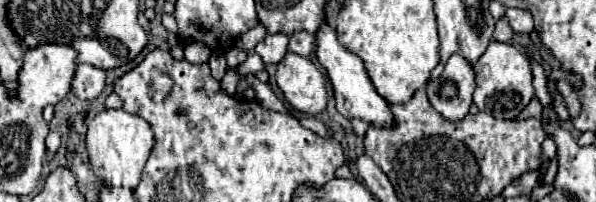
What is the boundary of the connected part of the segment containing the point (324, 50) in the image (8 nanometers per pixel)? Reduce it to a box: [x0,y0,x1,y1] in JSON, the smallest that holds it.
[315,22,393,126]

